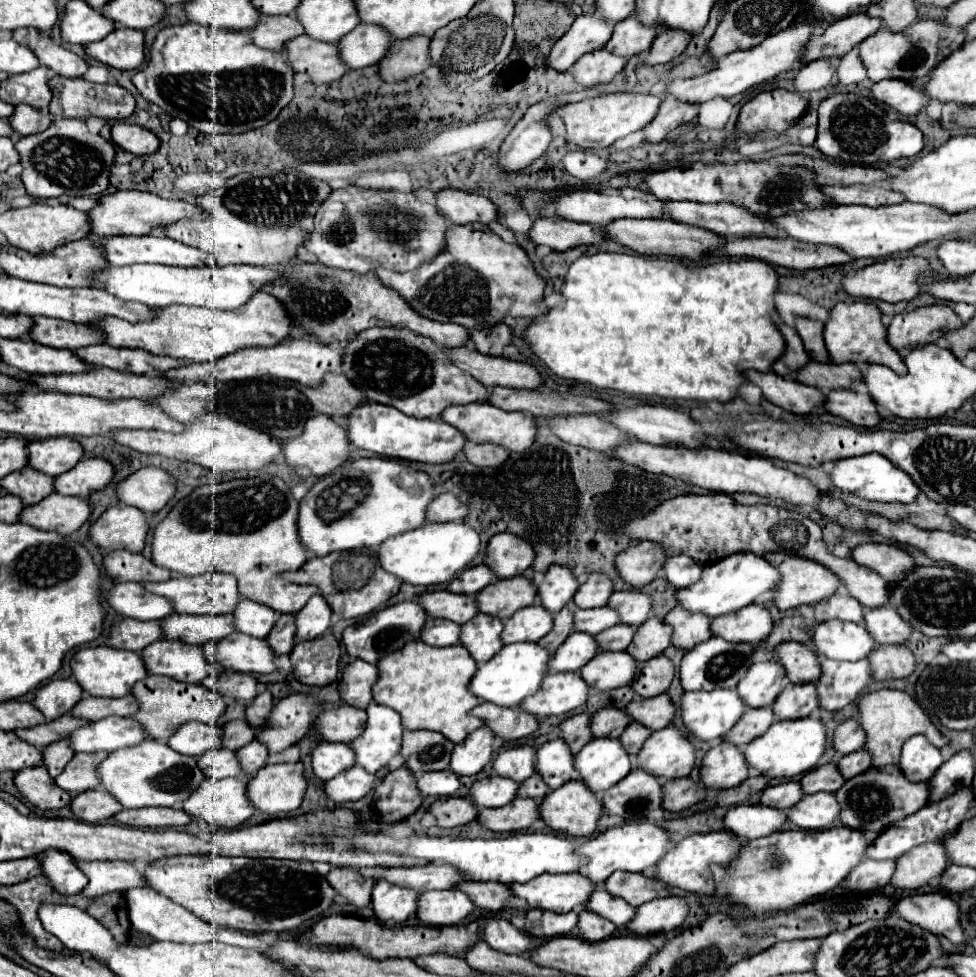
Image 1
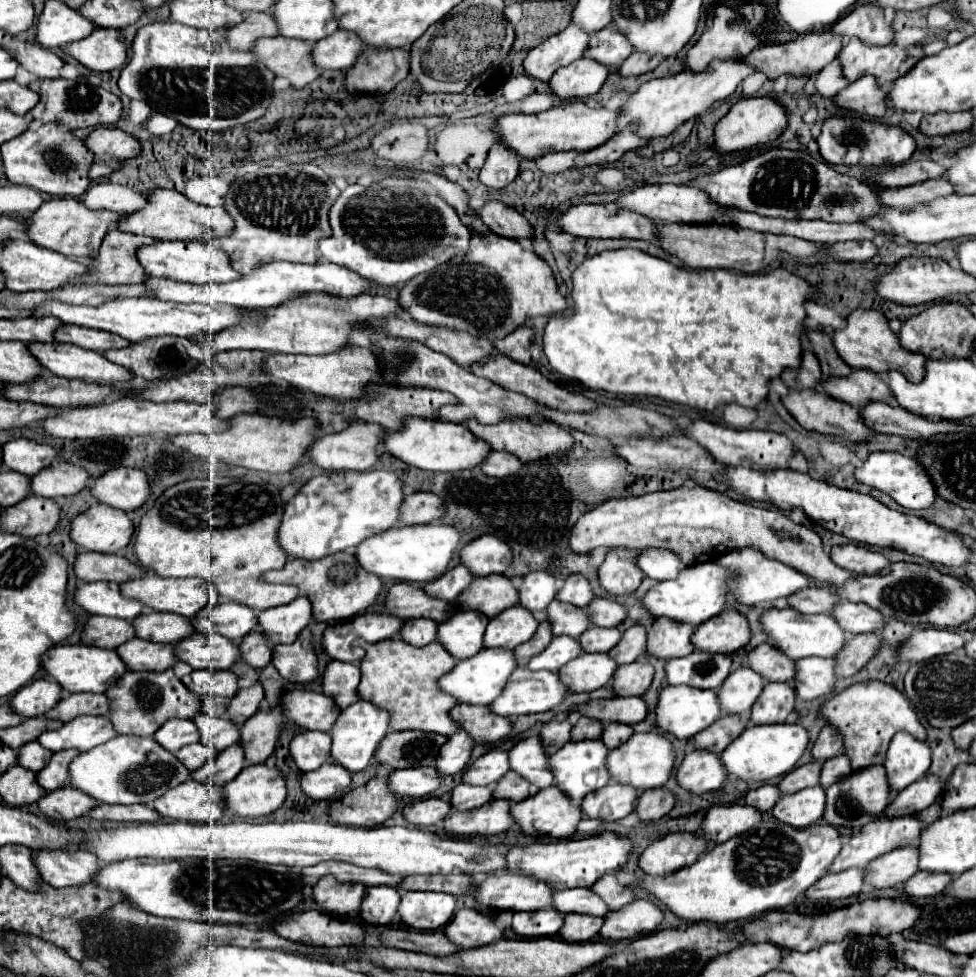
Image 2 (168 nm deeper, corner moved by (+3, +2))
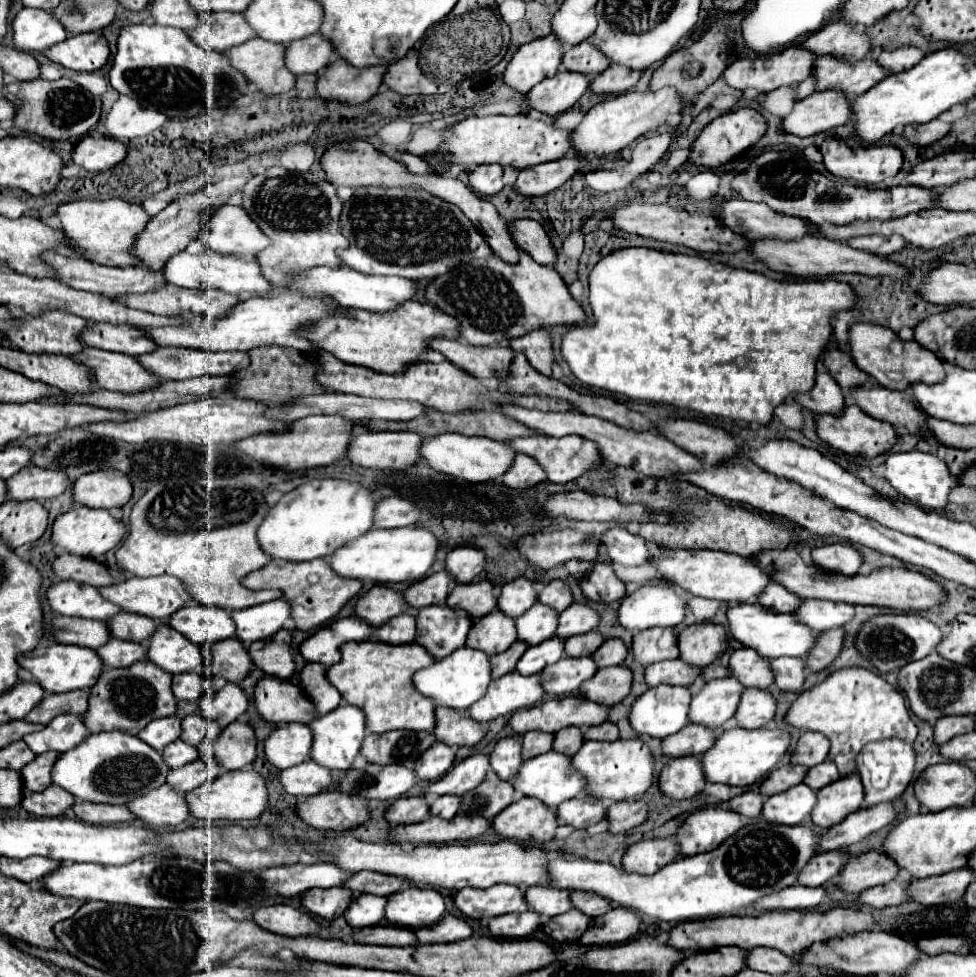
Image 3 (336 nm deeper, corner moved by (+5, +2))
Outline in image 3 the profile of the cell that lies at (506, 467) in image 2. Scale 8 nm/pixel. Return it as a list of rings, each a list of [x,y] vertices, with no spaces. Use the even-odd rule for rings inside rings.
[[[521,452],[517,454],[513,466],[503,476],[503,484],[509,488],[529,488],[529,486],[541,484],[545,480],[547,480],[547,474],[543,468],[539,468],[535,458],[521,454]]]

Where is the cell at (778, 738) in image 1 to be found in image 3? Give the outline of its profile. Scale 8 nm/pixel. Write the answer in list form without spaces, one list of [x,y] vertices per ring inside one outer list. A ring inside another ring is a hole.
[[[769,728],[725,730],[715,738],[711,750],[703,752],[701,756],[705,770],[703,774],[707,774],[707,782],[723,782],[727,786],[751,786],[767,778],[767,774],[777,766],[787,748],[789,748],[789,734],[783,730],[769,730]]]

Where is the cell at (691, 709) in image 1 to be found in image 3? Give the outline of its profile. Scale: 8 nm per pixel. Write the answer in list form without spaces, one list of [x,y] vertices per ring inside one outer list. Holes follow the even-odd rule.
[[[655,686],[643,692],[629,708],[629,722],[637,734],[647,734],[653,738],[667,738],[675,732],[679,732],[683,726],[691,724],[689,722],[689,704],[691,704],[691,694],[685,686]]]

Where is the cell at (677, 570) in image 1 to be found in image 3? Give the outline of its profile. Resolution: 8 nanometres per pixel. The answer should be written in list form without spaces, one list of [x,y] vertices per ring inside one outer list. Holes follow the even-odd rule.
[[[609,528],[601,534],[599,542],[607,548],[607,554],[613,562],[625,566],[643,566],[651,556],[649,544],[641,536],[627,532],[627,528]]]

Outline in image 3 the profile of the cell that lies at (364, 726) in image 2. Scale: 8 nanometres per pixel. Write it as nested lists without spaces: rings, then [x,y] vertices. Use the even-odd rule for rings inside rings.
[[[339,706],[335,710],[331,710],[329,714],[315,718],[315,722],[309,722],[311,734],[313,734],[313,742],[311,742],[311,760],[317,762],[319,766],[325,768],[335,768],[335,770],[349,770],[353,764],[353,758],[357,756],[361,742],[365,738],[365,714],[363,710],[355,708],[355,706]]]

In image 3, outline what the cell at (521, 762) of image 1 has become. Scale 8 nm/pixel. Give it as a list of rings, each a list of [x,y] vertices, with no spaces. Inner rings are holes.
[[[475,754],[469,756],[465,760],[461,760],[457,766],[453,766],[443,778],[439,778],[437,782],[429,782],[423,788],[423,796],[431,798],[435,796],[463,796],[465,792],[473,790],[475,786],[479,786],[479,782],[485,778],[487,770],[489,770],[489,758],[483,754]]]

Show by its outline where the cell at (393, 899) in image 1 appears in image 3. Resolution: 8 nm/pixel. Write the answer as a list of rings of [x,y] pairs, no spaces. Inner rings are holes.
[[[361,894],[351,902],[351,906],[345,910],[345,920],[351,928],[365,928],[375,926],[385,918],[385,902],[383,896],[373,894]]]

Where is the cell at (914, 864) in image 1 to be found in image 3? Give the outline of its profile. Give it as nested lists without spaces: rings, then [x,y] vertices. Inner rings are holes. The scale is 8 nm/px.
[[[865,852],[859,856],[851,856],[851,862],[843,866],[843,874],[837,886],[845,892],[859,894],[865,888],[891,882],[897,872],[897,864],[889,860],[883,852]]]

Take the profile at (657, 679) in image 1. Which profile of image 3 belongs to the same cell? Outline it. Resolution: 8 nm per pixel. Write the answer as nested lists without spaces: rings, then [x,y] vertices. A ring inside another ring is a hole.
[[[623,664],[597,670],[595,678],[589,678],[579,688],[579,694],[591,702],[613,706],[621,702],[631,690],[631,670]]]

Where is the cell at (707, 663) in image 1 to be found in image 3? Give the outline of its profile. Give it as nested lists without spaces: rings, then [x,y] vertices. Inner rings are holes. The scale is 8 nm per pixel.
[[[681,658],[655,662],[645,668],[645,682],[649,688],[659,686],[659,684],[689,686],[695,682],[695,676],[699,676],[699,668],[687,666]]]

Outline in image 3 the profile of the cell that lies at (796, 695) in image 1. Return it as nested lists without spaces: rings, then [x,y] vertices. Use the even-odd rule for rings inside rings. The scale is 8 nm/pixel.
[[[747,688],[741,694],[741,702],[735,712],[739,728],[763,728],[775,716],[775,698],[767,690]]]

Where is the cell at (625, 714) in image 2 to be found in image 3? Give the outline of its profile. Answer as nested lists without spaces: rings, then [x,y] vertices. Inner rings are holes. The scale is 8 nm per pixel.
[[[565,696],[547,700],[539,706],[533,706],[531,710],[517,710],[507,726],[519,736],[531,730],[555,734],[567,726],[577,726],[585,730],[587,726],[597,726],[605,722],[607,712],[607,706],[599,706],[579,696]]]

